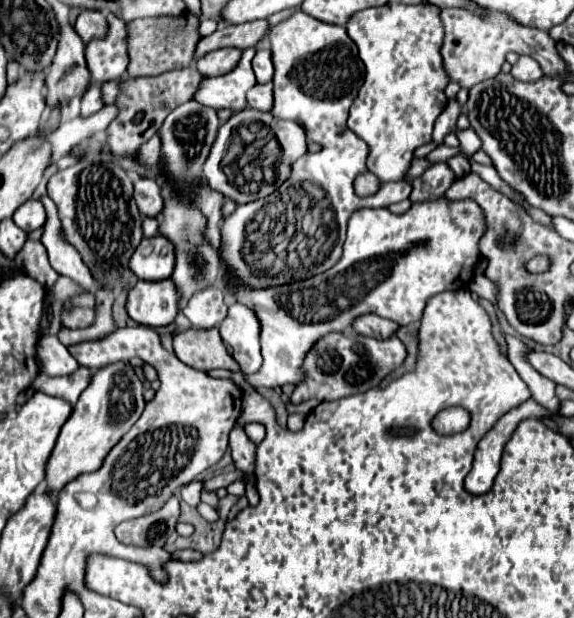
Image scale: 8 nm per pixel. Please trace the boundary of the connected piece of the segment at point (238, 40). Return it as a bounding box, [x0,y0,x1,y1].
[195,20,269,58]

